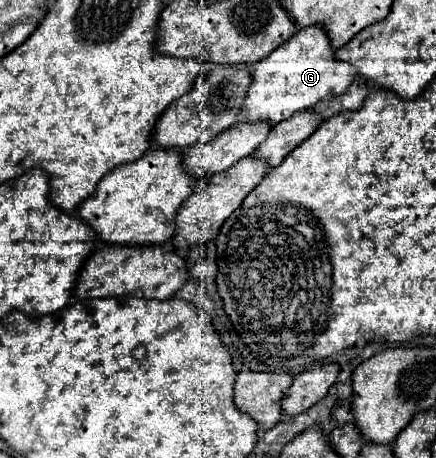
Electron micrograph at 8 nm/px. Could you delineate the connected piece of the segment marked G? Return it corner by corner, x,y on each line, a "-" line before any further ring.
319,25
305,27
287,43
277,47
269,57
251,65
251,85
241,107
241,121
265,121
269,125
277,125
297,111
311,109
321,99
343,95
353,79
355,69
349,63
335,59
335,51
329,45
327,33

